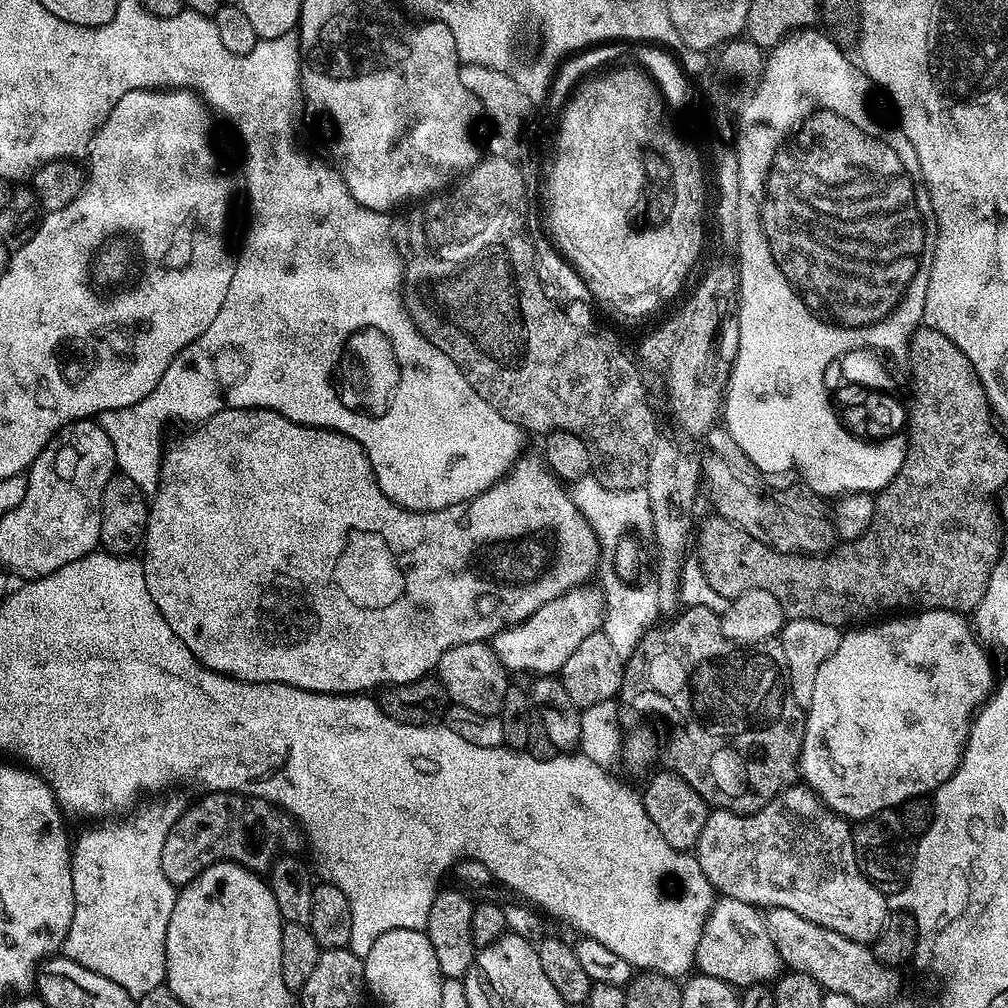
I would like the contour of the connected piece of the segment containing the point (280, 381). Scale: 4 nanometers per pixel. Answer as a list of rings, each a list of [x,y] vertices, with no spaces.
[[[313,158],[308,163],[308,172],[324,172],[324,184],[322,184],[322,194],[316,200],[308,200],[308,212],[251,212],[248,224],[248,233],[244,236],[244,245],[241,246],[240,252],[235,257],[236,269],[234,270],[234,278],[230,278],[230,290],[226,290],[226,302],[222,302],[222,310],[218,310],[218,314],[214,317],[214,322],[210,322],[210,326],[206,326],[206,330],[202,330],[202,334],[194,342],[190,342],[190,346],[186,346],[186,350],[182,350],[174,358],[174,362],[170,362],[170,366],[166,366],[166,374],[162,374],[162,378],[158,382],[158,386],[146,398],[142,398],[142,402],[138,402],[134,406],[126,406],[118,410],[106,410],[101,412],[98,417],[98,422],[102,426],[102,430],[106,430],[106,438],[110,438],[110,446],[114,446],[114,458],[116,459],[116,467],[119,475],[131,478],[134,486],[138,486],[138,490],[142,490],[145,498],[151,498],[156,495],[160,488],[160,474],[158,468],[158,453],[160,448],[160,424],[164,424],[167,420],[196,420],[192,422],[203,422],[208,420],[214,414],[218,414],[223,408],[269,408],[278,414],[282,414],[286,418],[290,418],[295,424],[304,424],[307,428],[329,428],[332,432],[340,432],[344,436],[348,436],[354,442],[358,442],[362,446],[362,450],[368,455],[368,461],[372,467],[373,474],[376,475],[376,485],[382,490],[382,494],[386,498],[390,498],[400,508],[409,508],[412,512],[436,512],[440,508],[446,506],[454,506],[455,504],[464,504],[468,500],[473,500],[478,494],[482,494],[489,488],[491,484],[496,484],[508,475],[508,469],[516,463],[518,455],[521,453],[520,436],[522,430],[514,422],[510,422],[506,418],[502,418],[502,414],[498,414],[498,410],[490,407],[484,399],[478,395],[470,386],[470,382],[466,382],[466,378],[460,372],[460,367],[451,360],[442,350],[438,350],[433,346],[427,338],[419,332],[414,326],[414,322],[409,318],[404,310],[404,302],[402,299],[402,256],[392,245],[392,236],[388,233],[389,217],[382,212],[375,212],[366,206],[362,206],[351,194],[348,193],[346,182],[340,177],[339,171],[335,167],[329,166],[324,160]]]

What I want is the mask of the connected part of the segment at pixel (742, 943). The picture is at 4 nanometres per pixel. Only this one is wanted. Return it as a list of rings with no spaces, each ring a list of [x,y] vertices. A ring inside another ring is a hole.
[[[729,896],[717,899],[698,938],[695,967],[740,990],[752,984],[775,981],[781,975],[782,961],[774,946],[774,938],[770,938],[764,912],[757,905],[738,902]]]

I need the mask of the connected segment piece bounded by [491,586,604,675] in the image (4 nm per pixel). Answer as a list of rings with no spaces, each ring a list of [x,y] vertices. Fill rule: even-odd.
[[[581,586],[566,595],[548,602],[520,624],[509,625],[493,637],[491,646],[504,668],[511,673],[532,672],[537,675],[555,675],[566,664],[575,647],[599,631],[604,620],[603,593],[591,587]]]

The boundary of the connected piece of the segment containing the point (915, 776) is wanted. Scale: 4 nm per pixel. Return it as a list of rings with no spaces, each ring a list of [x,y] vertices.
[[[934,608],[921,611],[919,614],[904,614],[899,618],[885,619],[883,622],[872,622],[867,626],[856,626],[841,635],[838,650],[834,650],[834,654],[830,654],[830,658],[822,662],[822,670],[818,670],[818,678],[814,678],[814,698],[806,710],[798,772],[802,780],[804,776],[803,783],[831,812],[838,813],[849,822],[867,820],[868,817],[876,816],[885,810],[899,809],[900,805],[912,796],[935,793],[941,784],[945,784],[956,773],[956,769],[960,767],[960,753],[964,743],[968,741],[968,730],[973,715],[988,699],[994,688],[992,664],[984,654],[985,649],[974,637],[969,621],[967,624],[964,620],[967,619],[961,613]]]

